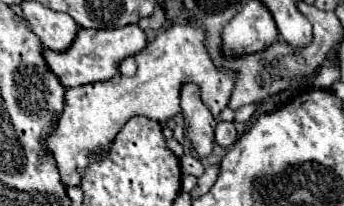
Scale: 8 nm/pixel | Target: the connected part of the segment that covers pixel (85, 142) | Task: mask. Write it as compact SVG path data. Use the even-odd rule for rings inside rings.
M194 24L170 26L160 34L146 50L140 52L138 70L134 76L120 76L116 82L94 82L78 88L68 88L64 96L64 112L58 118L54 132L46 138L46 148L54 154L62 182L66 188L78 186L80 176L90 162L98 162L106 156L106 150L118 130L130 116L146 116L160 124L178 114L180 86L184 82L196 82L202 90L202 102L218 118L222 108L230 100L234 76L218 72L210 62L204 48L204 30Z

